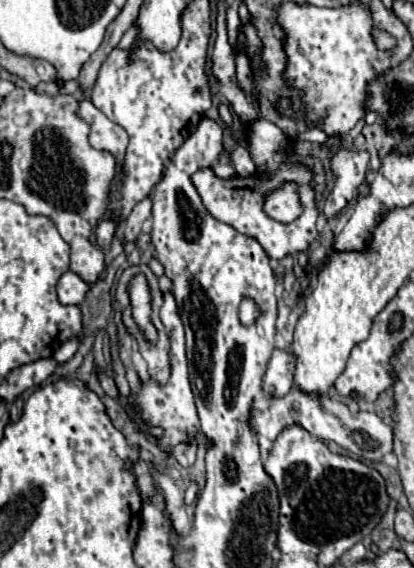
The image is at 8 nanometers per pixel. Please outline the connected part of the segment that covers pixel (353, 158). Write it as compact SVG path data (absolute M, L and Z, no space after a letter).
M338 148L332 158L332 170L336 174L336 184L328 196L328 218L336 216L346 204L356 198L358 186L364 182L368 166L368 152L352 152Z

